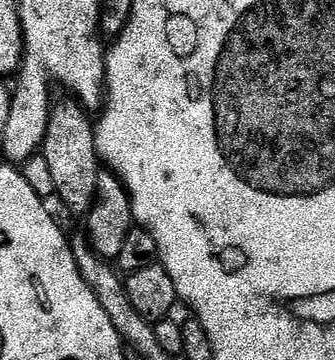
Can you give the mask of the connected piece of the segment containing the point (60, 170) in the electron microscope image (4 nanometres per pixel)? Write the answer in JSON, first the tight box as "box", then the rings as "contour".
{"box":[39,99,101,215],"contour":[[[76,99],[61,100],[49,110],[49,121],[39,152],[49,168],[52,189],[73,212],[86,215],[92,208],[100,183],[101,164],[93,147],[94,125],[89,124],[90,113]]]}

